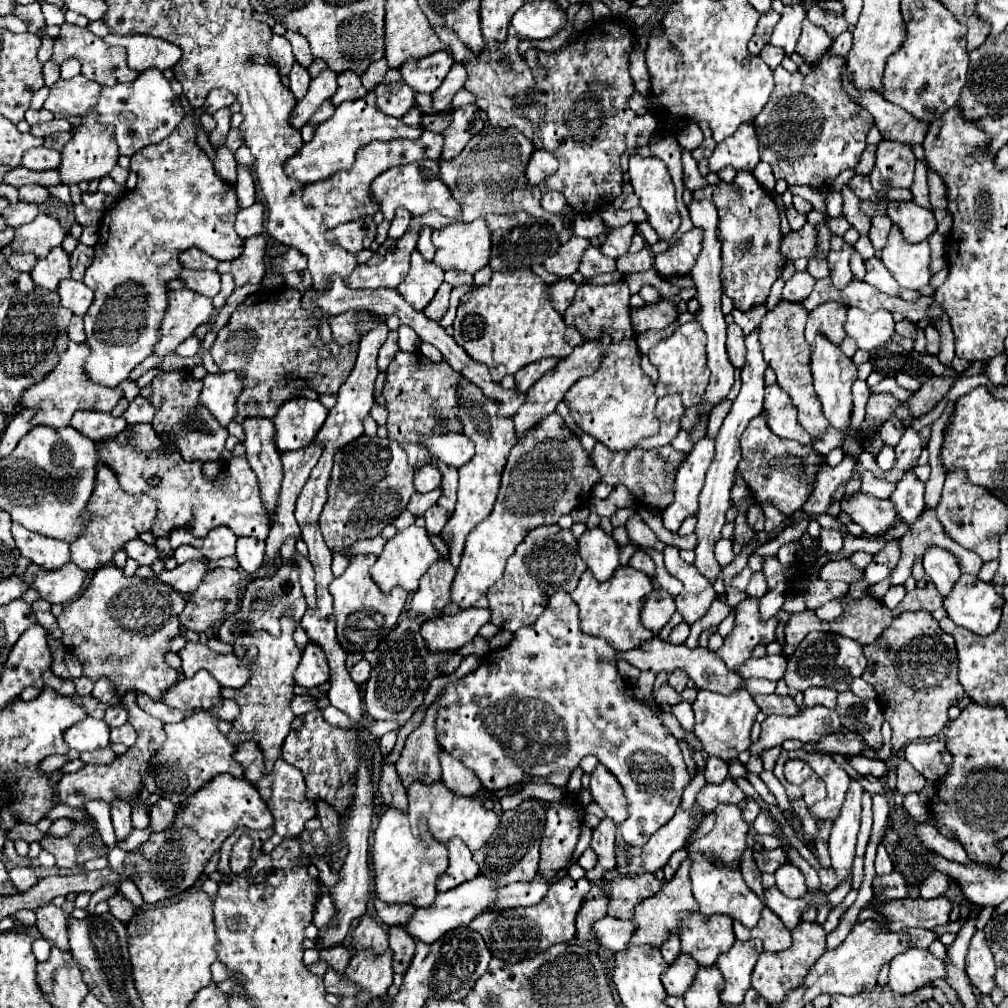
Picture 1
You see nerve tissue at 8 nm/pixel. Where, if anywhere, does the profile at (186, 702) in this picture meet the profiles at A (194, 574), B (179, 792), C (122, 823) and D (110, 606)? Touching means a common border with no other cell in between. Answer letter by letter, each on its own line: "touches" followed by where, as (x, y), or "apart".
A: apart
B: touches (206, 710)
C: apart
D: touches (170, 687)

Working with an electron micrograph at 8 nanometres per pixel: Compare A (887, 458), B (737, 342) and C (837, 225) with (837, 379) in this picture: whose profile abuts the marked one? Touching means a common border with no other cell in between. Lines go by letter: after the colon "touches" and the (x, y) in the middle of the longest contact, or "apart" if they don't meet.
A: apart
B: apart
C: apart

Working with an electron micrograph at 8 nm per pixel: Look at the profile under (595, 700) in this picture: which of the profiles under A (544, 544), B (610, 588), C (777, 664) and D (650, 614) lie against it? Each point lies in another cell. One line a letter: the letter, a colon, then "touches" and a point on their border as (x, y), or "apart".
A: touches (542, 611)
B: touches (581, 628)
C: apart
D: apart

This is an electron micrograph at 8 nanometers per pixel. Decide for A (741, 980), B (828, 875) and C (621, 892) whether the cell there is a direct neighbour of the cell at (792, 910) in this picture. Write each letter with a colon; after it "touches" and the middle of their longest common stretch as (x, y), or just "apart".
A: apart
B: apart
C: apart

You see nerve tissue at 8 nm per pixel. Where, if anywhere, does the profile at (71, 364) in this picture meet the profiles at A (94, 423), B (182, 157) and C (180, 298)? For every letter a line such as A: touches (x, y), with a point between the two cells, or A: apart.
A: touches (87, 409)
B: touches (89, 376)
C: apart

